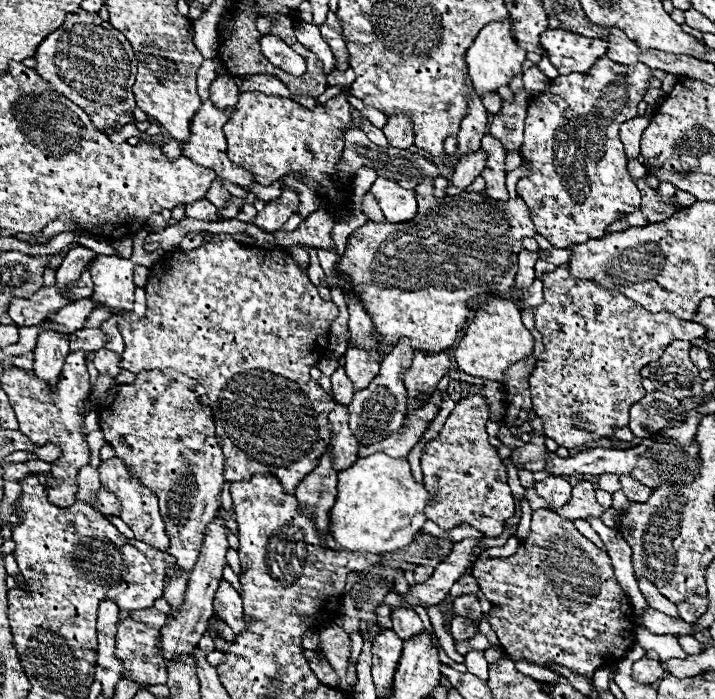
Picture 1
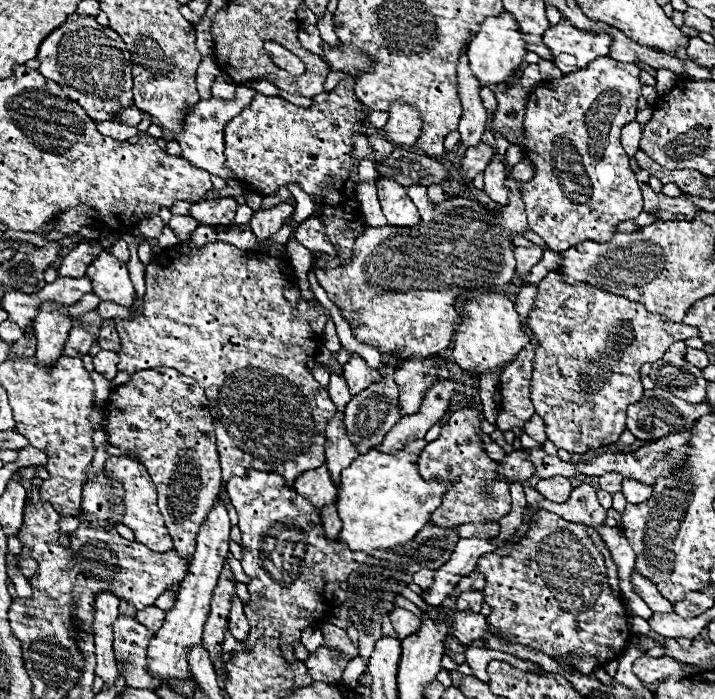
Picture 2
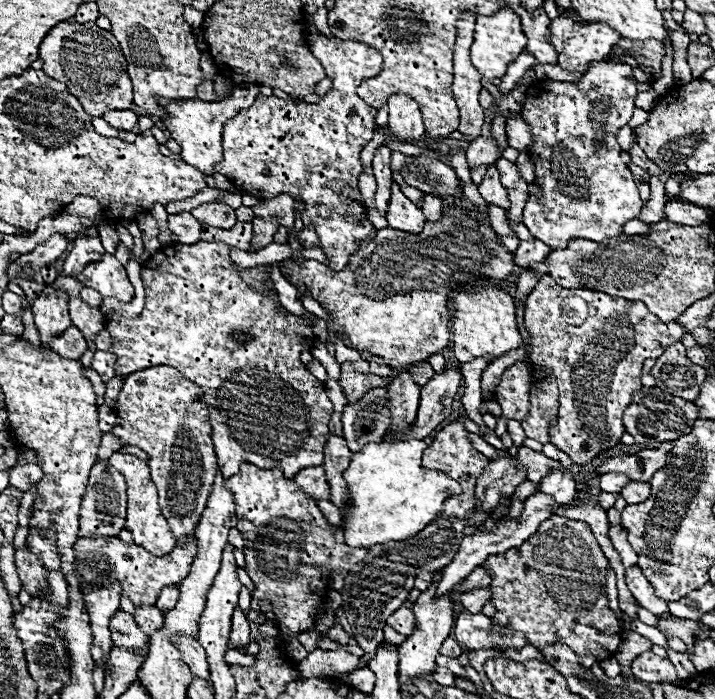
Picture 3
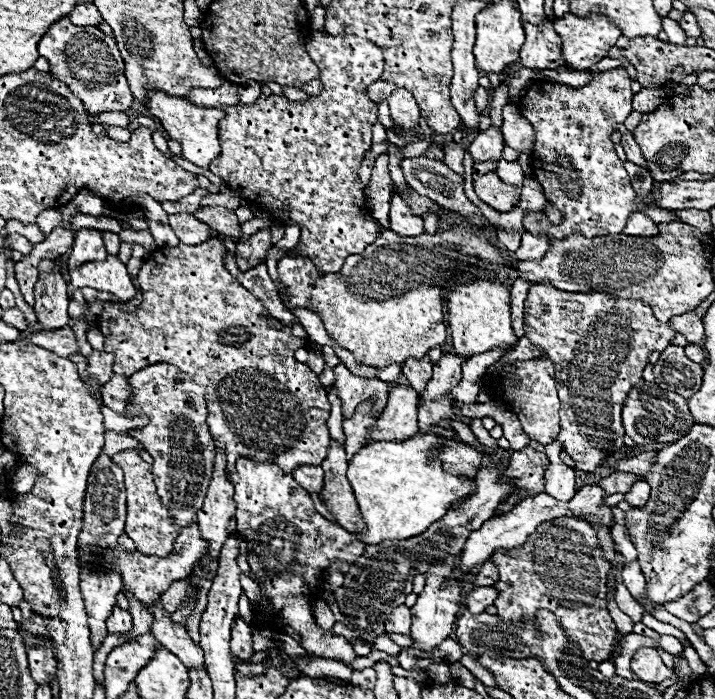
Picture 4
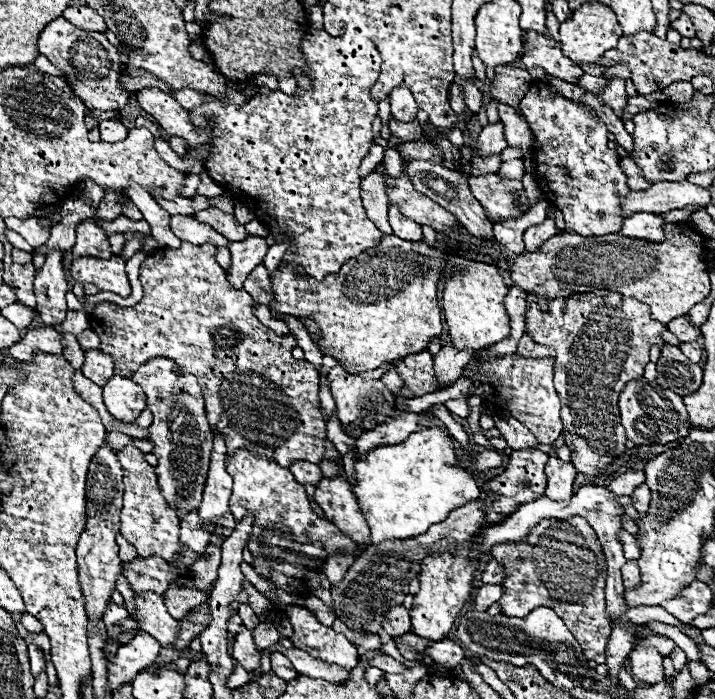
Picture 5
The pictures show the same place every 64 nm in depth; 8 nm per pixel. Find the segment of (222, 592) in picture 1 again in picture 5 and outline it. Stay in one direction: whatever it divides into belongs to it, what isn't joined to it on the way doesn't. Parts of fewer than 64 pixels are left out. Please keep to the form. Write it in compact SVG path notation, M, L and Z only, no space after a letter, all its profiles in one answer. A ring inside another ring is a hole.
M242 626L242 632L234 640L234 660L244 666L248 672L256 672L252 676L252 682L262 676L260 672L260 650L252 640L252 634Z

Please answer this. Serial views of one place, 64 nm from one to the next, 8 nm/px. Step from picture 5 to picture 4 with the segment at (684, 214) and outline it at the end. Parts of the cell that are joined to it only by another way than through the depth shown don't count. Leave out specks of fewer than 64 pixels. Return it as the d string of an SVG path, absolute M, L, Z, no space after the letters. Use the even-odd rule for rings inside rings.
M647 206L644 208L644 210L642 210L642 212L644 212L644 214L650 217L657 224L663 222L669 223L679 220L675 213L669 213L669 211L662 210L657 206Z

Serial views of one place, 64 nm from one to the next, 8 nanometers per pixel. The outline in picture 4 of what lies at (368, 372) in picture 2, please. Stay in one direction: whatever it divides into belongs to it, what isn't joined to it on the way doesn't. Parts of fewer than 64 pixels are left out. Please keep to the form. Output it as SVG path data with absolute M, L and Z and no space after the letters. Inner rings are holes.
M338 364L334 366L334 388L338 392L338 398L342 402L342 416L344 418L350 418L354 416L358 404L374 398L376 400L376 406L374 408L384 408L386 402L388 402L388 392L390 392L390 386L378 378L360 378L360 376L354 376L350 374L350 370L344 366L344 364Z

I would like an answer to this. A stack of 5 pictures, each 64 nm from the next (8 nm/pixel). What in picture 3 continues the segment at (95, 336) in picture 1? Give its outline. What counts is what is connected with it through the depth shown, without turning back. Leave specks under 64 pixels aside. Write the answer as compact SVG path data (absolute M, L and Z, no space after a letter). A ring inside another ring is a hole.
M70 326L66 332L62 332L60 336L52 338L48 342L48 348L56 354L60 354L62 358L70 358L70 360L78 360L84 352L86 352L86 340L80 334L80 330L76 326Z

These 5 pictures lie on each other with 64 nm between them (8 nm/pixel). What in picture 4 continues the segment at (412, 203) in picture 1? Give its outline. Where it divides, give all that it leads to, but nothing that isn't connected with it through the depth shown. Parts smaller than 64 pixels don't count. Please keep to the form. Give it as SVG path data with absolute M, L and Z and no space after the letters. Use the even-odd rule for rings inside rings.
M398 194L392 196L390 230L394 230L398 236L420 236L424 232L424 220L412 216L410 208L400 200Z

